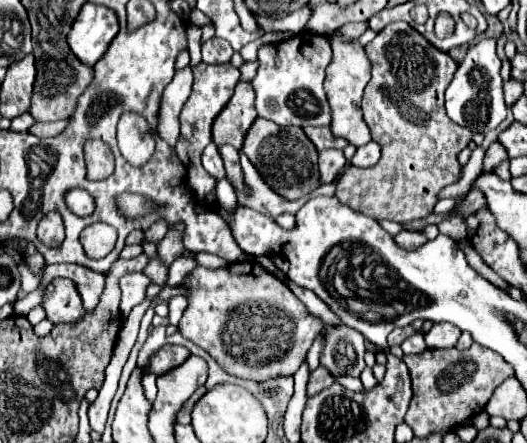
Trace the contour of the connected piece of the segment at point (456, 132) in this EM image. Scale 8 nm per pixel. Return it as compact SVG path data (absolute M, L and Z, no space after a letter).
M416 31L414 35L402 35L400 45L366 45L366 53L372 61L372 79L364 89L362 113L372 133L372 141L382 147L382 157L368 169L348 165L336 185L336 197L344 205L376 221L390 219L396 223L406 223L412 219L422 219L432 213L439 191L459 180L462 165L458 164L456 155L468 146L473 136L470 129L450 121L444 109L444 91L450 85L458 65L448 53L428 45L428 41Z

